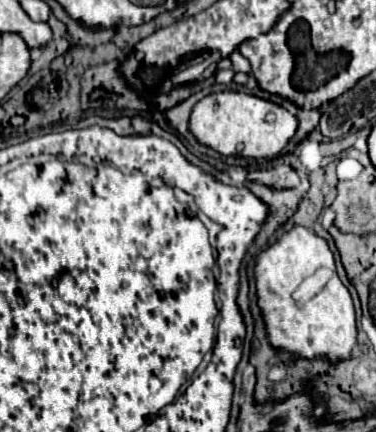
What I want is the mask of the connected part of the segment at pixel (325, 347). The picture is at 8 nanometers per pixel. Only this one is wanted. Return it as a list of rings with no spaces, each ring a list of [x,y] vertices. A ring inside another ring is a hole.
[[[294,227],[284,233],[272,247],[258,255],[256,265],[256,289],[258,305],[262,309],[268,341],[274,347],[296,353],[300,357],[328,357],[330,361],[348,359],[356,347],[356,315],[348,289],[342,285],[336,275],[334,253],[328,247],[328,241],[318,237],[312,229]],[[318,269],[332,271],[326,285],[308,301],[304,307],[296,307],[292,293],[294,289]]]

